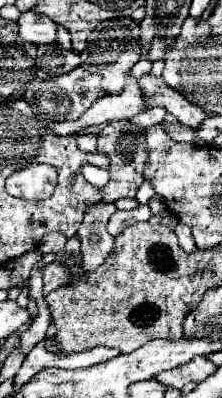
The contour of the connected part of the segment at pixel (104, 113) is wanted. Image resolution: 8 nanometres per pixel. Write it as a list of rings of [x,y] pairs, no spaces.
[[[128,73],[126,89],[120,95],[104,95],[104,97],[96,99],[94,105],[90,109],[86,109],[80,119],[50,123],[50,129],[56,135],[78,135],[82,129],[92,127],[92,125],[104,125],[110,121],[132,119],[134,115],[144,111],[142,105],[146,105],[146,101],[142,101],[142,89],[136,83],[136,79]]]

